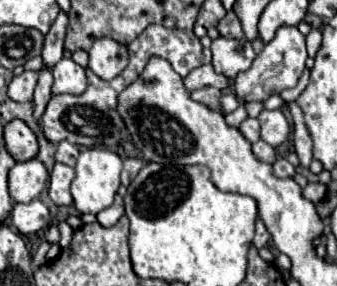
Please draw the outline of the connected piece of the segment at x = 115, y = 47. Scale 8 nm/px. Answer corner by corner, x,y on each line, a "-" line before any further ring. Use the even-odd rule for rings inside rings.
111,38
95,40
89,50
89,70
93,70
103,80
113,80
115,76
119,76
127,66
127,60
127,46

